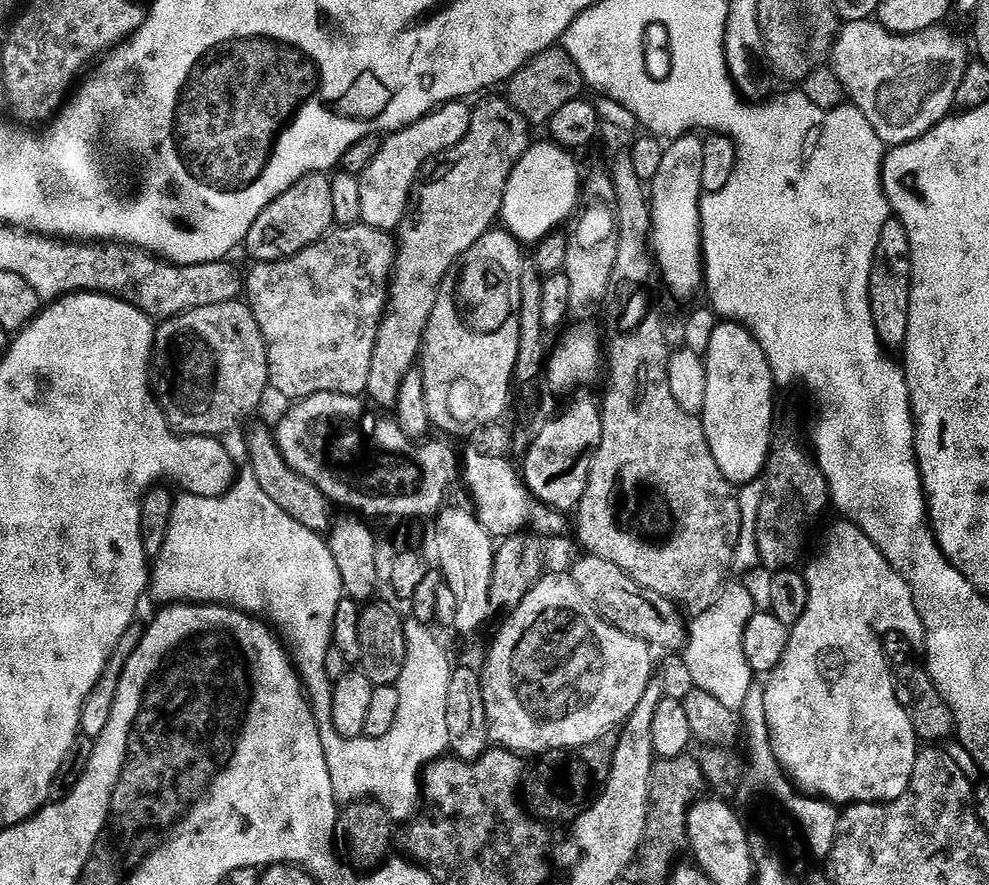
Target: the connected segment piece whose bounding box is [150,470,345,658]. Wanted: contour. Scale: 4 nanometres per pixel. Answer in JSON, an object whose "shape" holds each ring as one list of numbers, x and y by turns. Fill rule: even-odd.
{"shape":[[251,470,241,471,229,492,223,494,180,494,180,496,175,497,175,502,176,505,170,518,170,530,166,534,166,546,162,546,162,554,158,554,154,558,154,563,150,568,150,596,157,600,157,605,222,604,229,608,238,608,241,612,262,614,263,619,275,625,286,637,287,643,293,649,296,647,304,656,323,658,333,648,334,614,338,614,338,602,345,599,345,594,342,578,338,574,338,566,334,566,334,554,330,554,327,539,321,533,306,530,306,526,302,526,302,522,294,522,294,518,290,518,290,514,286,514,286,510,281,510,262,491,262,486,258,486,258,478,254,476]]}

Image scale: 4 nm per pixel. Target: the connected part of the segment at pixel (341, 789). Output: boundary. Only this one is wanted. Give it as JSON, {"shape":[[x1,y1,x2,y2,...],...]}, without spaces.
{"shape":[[400,692,402,706,399,710,398,722,394,730,390,730,390,734,377,740,367,738,346,740,338,734,338,730,334,730,331,722,321,723,320,737,330,766,330,782,334,786,337,801,347,806,357,800,371,798,392,813,393,821,410,819,419,810,420,800,422,804,422,773,449,751,446,696,445,692]]}

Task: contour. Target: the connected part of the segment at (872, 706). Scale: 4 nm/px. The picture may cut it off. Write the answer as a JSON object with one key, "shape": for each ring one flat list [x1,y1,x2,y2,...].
{"shape":[[841,519,828,532,828,541,824,544,824,552,820,552,808,564,808,569,803,569,804,581,808,584,808,601,806,602,806,614,798,618,798,622,789,631,786,654,782,654,782,662,767,677,768,684,763,685,766,698,766,722,768,733,772,739,772,749,778,758,780,767,784,769,789,780,799,791,815,796,821,800,827,800,829,804,847,806,850,804,890,804,892,801,902,798,910,786,910,778,914,774,914,762,918,751,916,731,906,714,906,710,900,705,900,699,896,696,898,687,891,668,888,667,888,659,884,657,884,642,881,633,876,633,872,624,913,624,919,625,920,615,914,606,912,591,900,574,890,566,890,562,876,549,874,542,870,542,868,535,852,521]]}

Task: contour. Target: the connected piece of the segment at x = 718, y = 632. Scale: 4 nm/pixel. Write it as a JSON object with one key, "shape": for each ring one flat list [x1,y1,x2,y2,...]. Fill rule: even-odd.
{"shape":[[729,583,712,603,710,610,695,617,688,628,686,647,682,659,689,668,696,688,711,694,731,712,743,711,746,696,754,687,754,673,746,662,746,650,742,650,742,638,750,618,758,611,758,604,740,584]]}

